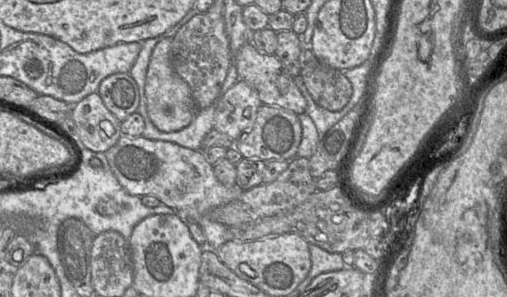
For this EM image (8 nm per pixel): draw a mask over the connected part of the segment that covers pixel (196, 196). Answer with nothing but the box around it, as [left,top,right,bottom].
[105,136,244,251]

